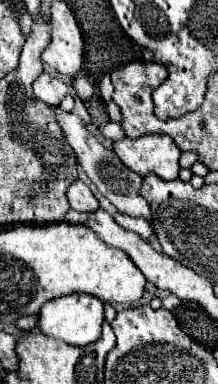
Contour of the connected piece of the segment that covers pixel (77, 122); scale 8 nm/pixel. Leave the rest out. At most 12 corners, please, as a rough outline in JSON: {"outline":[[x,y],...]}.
{"outline":[[56,109],[84,173],[120,213],[152,211],[142,177],[96,141],[78,115]]}

